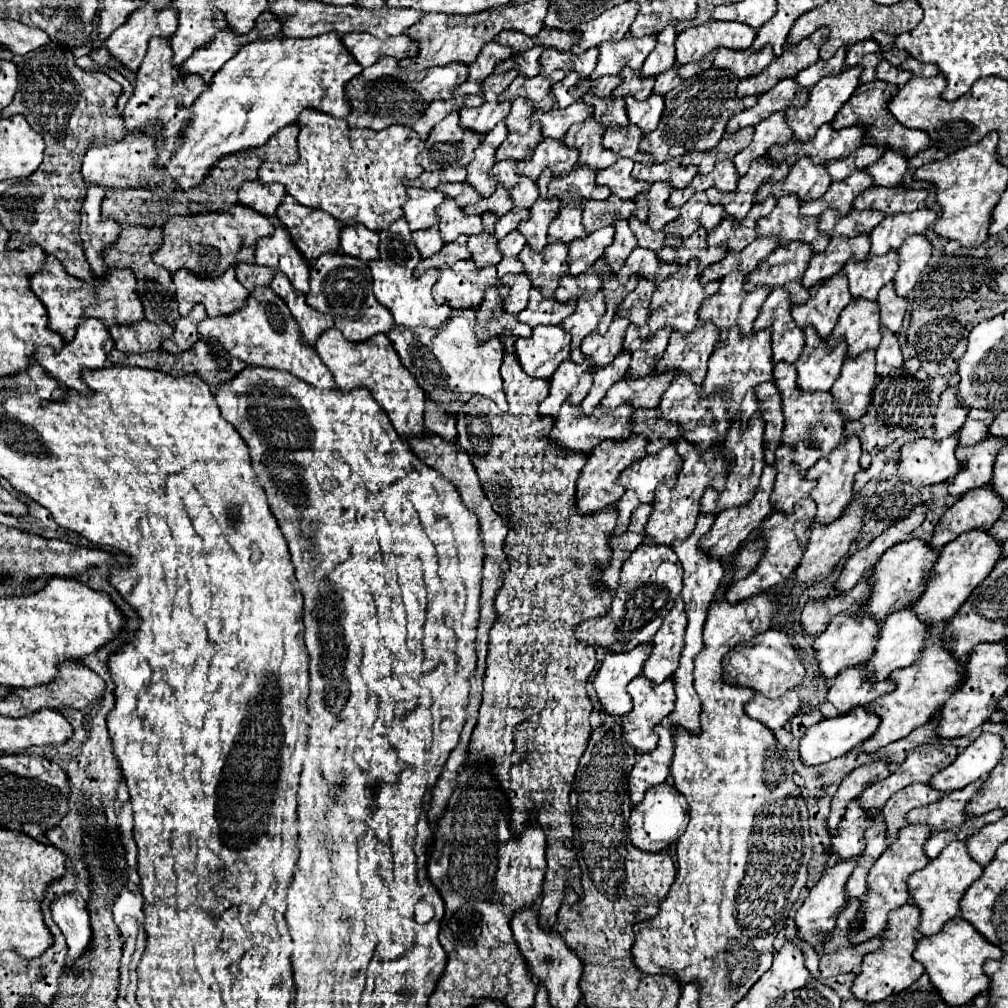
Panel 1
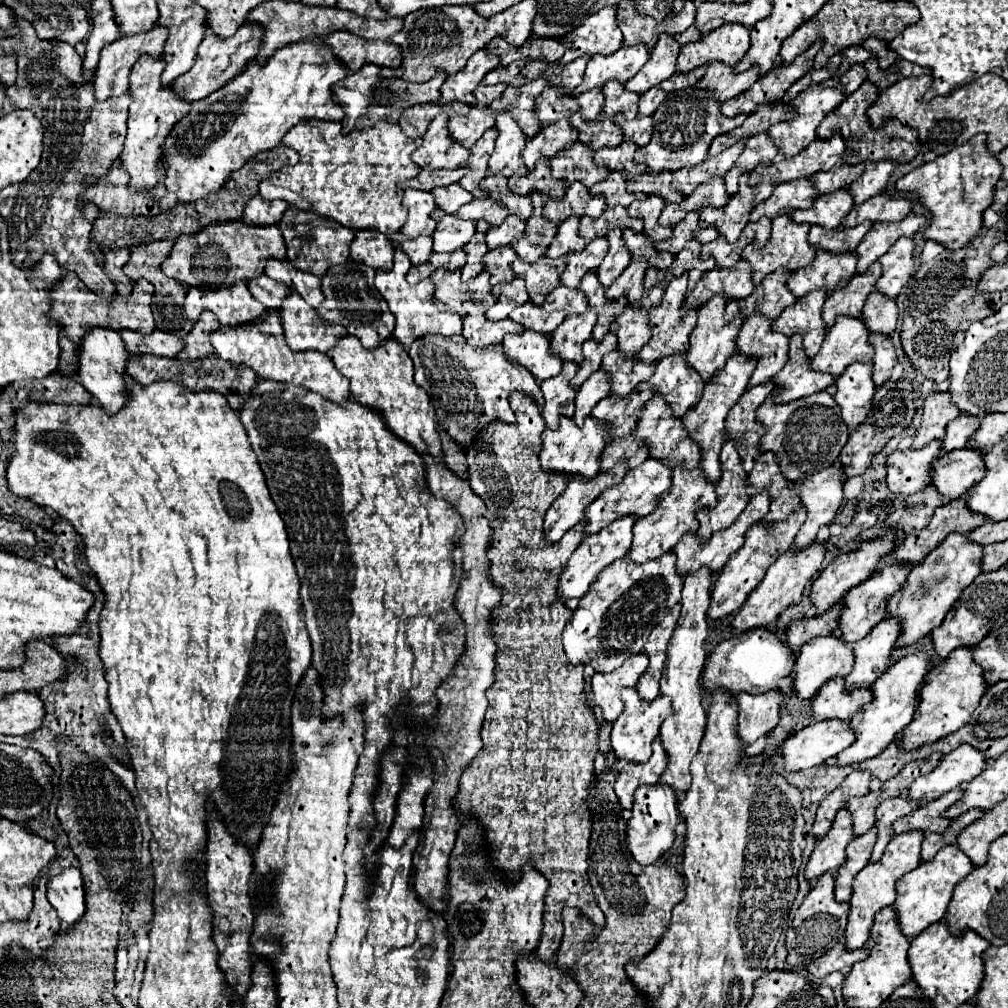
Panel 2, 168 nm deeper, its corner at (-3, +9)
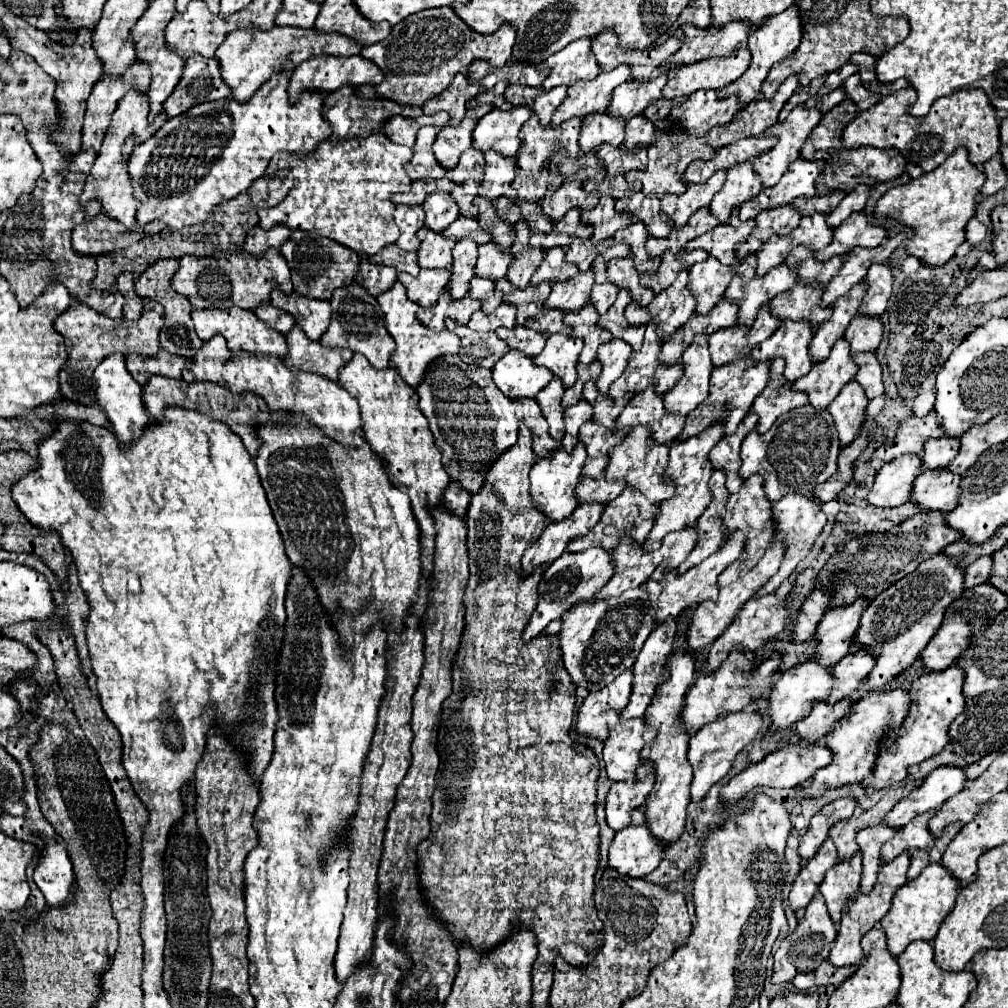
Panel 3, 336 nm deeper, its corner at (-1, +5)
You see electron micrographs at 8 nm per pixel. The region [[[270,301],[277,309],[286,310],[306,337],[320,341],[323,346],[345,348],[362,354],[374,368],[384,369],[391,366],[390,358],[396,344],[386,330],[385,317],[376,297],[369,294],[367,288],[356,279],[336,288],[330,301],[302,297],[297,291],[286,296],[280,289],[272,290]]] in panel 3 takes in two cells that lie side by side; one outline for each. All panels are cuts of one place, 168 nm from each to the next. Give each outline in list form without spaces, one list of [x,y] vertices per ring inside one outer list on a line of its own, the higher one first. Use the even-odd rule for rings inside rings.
[[[353,279],[351,283],[336,288],[330,299],[331,319],[327,330],[320,338],[323,346],[340,347],[353,353],[366,356],[369,363],[378,369],[391,366],[390,358],[396,344],[391,334],[386,330],[385,317],[382,315],[376,297],[369,294],[367,288]]]
[[[280,289],[272,290],[270,301],[277,309],[286,310],[302,333],[314,341],[320,341],[329,326],[332,315],[330,301],[302,297],[297,291],[286,296]]]

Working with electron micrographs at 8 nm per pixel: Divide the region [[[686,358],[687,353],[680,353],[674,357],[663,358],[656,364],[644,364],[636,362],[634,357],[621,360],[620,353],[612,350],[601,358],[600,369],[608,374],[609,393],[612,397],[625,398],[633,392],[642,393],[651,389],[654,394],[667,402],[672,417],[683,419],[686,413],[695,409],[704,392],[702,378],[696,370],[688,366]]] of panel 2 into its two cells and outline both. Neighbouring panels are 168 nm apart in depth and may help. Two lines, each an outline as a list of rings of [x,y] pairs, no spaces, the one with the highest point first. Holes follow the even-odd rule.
[[[616,350],[603,355],[600,369],[608,374],[609,393],[612,397],[625,398],[635,391],[641,382],[647,381],[655,371],[656,364],[636,362],[634,357],[620,359]]]
[[[687,353],[663,358],[656,363],[655,371],[647,381],[635,387],[635,393],[651,389],[663,398],[671,409],[672,417],[683,419],[686,413],[695,409],[704,392],[702,378],[688,366]]]

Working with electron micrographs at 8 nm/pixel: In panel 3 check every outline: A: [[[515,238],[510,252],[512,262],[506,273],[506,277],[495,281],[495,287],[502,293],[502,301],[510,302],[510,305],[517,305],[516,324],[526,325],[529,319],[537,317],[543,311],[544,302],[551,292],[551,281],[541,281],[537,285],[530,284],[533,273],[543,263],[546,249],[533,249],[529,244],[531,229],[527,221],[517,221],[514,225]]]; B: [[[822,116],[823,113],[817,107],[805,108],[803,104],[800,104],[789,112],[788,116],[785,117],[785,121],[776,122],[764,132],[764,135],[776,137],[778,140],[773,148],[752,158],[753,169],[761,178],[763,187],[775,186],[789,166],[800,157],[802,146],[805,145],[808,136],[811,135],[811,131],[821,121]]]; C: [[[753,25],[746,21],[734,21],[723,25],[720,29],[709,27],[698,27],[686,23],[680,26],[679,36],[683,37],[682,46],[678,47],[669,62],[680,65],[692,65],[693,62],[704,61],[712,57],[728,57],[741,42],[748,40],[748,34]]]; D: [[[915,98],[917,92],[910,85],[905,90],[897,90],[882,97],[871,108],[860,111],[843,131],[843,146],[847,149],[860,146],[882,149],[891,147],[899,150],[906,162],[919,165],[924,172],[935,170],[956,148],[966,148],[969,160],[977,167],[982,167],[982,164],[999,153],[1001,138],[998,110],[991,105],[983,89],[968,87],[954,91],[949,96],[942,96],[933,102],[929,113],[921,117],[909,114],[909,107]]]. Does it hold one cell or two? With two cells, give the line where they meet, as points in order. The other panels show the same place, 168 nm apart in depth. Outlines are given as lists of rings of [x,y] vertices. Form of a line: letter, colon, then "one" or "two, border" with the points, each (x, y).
A: two, border (506, 276), (518, 288), (525, 287), (529, 282)
B: one
C: one
D: one

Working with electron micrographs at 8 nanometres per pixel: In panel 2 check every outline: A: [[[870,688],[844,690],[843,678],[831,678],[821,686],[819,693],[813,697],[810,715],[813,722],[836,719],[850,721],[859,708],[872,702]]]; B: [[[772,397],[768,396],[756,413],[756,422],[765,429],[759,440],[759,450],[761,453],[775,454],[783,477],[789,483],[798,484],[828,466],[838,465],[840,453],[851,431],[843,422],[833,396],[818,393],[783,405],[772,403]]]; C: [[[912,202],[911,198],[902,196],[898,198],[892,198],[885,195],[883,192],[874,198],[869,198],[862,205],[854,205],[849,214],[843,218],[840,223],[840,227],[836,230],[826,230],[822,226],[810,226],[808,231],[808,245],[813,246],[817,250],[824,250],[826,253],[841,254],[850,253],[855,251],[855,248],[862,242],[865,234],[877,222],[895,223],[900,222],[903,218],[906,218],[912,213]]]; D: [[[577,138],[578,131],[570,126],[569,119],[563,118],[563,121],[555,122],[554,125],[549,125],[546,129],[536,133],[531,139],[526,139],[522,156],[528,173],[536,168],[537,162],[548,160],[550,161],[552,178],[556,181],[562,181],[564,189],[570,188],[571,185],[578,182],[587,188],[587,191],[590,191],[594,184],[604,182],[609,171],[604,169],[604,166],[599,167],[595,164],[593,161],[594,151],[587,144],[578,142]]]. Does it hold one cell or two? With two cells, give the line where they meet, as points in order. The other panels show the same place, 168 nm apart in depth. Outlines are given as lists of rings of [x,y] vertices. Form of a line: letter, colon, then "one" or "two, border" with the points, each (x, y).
A: one
B: one
C: two, border (870, 225), (863, 221), (852, 228), (839, 227)
D: two, border (576, 141), (562, 150), (549, 160)

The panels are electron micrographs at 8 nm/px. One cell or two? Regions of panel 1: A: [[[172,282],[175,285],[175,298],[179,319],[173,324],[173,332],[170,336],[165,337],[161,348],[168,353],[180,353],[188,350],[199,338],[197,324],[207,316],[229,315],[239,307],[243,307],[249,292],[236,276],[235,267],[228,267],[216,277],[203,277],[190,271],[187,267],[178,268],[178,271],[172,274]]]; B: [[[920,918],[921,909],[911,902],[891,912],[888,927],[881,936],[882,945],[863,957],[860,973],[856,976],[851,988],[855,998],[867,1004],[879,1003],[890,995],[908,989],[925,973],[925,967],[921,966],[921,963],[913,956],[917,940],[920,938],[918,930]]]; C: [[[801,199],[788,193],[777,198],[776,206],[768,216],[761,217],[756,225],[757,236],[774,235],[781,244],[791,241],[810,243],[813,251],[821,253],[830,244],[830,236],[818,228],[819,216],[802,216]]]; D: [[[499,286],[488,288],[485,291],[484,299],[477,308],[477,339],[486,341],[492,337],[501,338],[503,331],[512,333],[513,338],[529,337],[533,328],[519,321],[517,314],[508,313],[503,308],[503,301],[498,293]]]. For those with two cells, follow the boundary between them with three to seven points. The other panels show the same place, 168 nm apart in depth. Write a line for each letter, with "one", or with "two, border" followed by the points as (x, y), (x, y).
A: two, border (207, 315), (204, 306), (197, 302), (186, 314), (181, 316)
B: one
C: one
D: one

